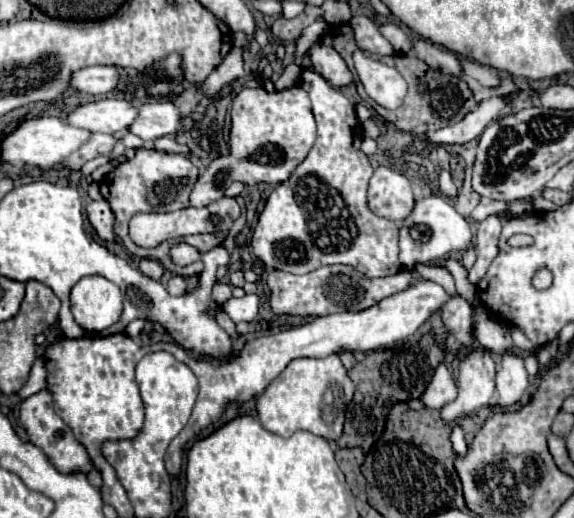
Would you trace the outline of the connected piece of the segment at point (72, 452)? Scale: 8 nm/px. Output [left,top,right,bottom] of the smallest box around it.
[19,390,93,474]

